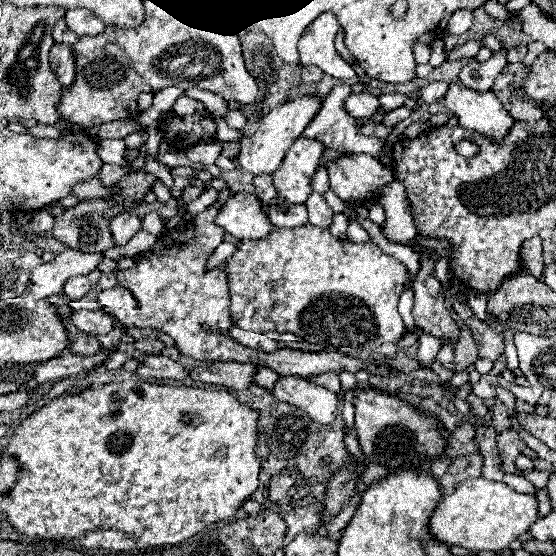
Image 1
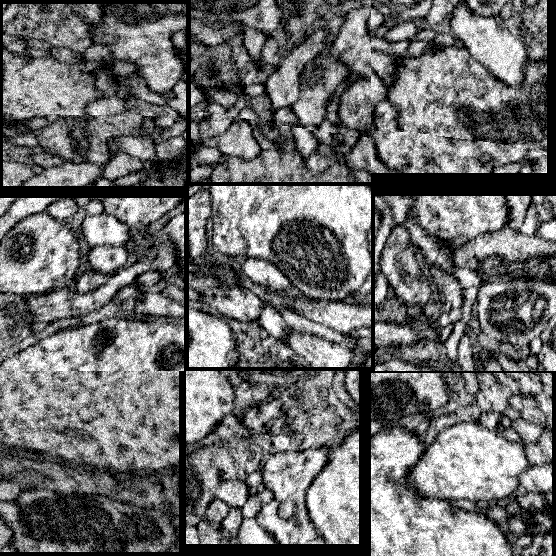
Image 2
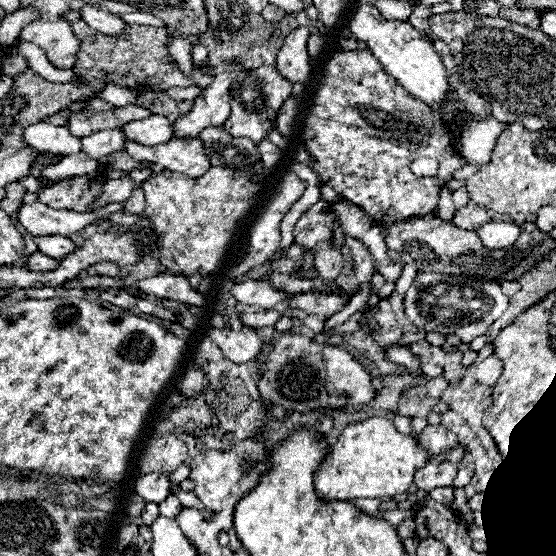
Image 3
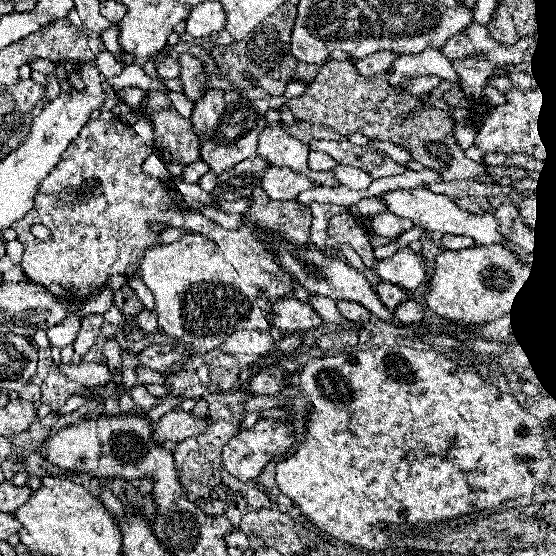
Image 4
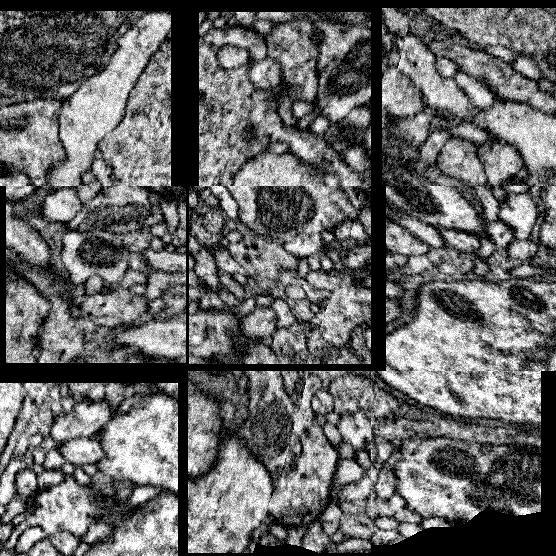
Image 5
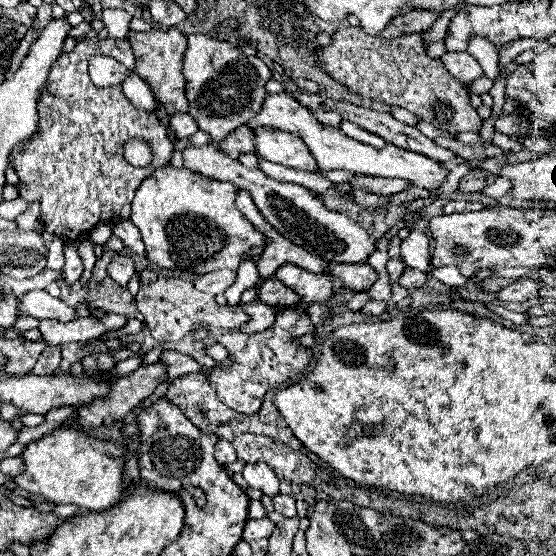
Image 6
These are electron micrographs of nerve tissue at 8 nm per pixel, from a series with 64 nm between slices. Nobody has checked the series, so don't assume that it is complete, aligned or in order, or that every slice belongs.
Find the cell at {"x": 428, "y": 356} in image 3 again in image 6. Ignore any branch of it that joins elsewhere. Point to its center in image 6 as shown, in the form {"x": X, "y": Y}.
{"x": 22, "y": 357}

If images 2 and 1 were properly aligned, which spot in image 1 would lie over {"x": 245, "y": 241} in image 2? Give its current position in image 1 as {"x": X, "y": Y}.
{"x": 271, "y": 320}

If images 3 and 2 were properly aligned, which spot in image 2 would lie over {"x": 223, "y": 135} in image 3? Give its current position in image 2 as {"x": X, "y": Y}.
{"x": 293, "y": 120}

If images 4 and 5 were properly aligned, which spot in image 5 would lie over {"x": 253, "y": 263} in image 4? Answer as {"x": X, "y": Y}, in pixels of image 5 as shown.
{"x": 335, "y": 202}

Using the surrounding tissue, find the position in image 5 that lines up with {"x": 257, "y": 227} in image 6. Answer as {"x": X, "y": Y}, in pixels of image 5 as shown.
{"x": 335, "y": 196}

